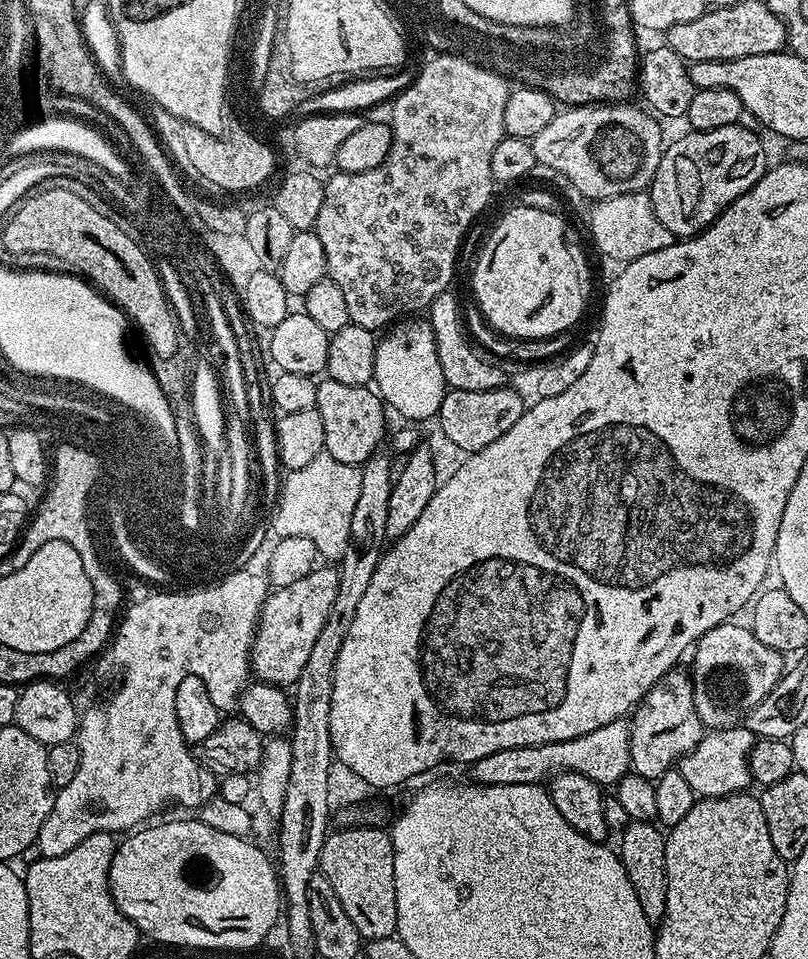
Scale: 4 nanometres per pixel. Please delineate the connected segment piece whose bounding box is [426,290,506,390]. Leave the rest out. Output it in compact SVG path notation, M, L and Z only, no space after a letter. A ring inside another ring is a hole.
M455 291L438 294L426 309L426 318L434 330L434 342L438 346L438 362L442 365L442 378L451 390L494 390L505 387L504 372L487 355L479 356L477 345L464 333L464 320L460 317L460 304Z

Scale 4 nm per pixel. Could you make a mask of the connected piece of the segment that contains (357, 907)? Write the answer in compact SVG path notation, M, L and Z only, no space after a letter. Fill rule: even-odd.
M344 826L339 830L341 832L329 831L328 836L324 839L319 871L323 872L330 886L334 886L334 894L338 894L338 899L346 909L350 922L358 926L360 937L365 941L370 941L395 936L398 906L394 898L394 882L398 879L398 865L394 858L391 835L385 829L383 832L380 826Z

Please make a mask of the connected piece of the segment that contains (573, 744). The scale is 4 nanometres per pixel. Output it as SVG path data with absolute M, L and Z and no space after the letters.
M621 718L590 734L570 738L566 742L550 742L534 746L510 746L510 750L494 750L486 758L471 761L471 779L478 784L492 786L522 786L523 784L540 784L558 772L577 772L586 774L595 784L601 786L619 785L623 776L629 775L632 759L630 758L630 738L627 719Z

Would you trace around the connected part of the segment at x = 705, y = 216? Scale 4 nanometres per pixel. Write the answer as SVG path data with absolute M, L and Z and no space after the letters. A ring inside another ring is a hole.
M740 123L722 126L722 130L688 130L685 133L685 136L678 137L673 144L671 141L665 147L664 157L660 159L650 185L654 214L658 214L658 222L662 222L662 226L666 226L666 230L670 230L676 238L687 238L703 232L728 205L749 192L770 167L764 144L759 140L761 137L746 130Z

